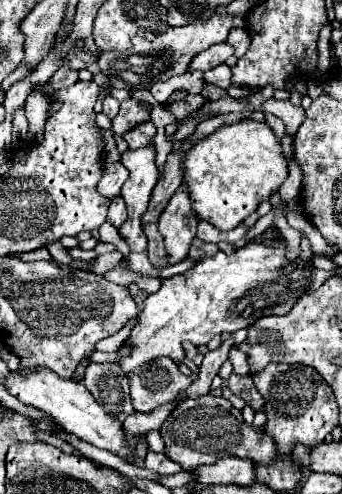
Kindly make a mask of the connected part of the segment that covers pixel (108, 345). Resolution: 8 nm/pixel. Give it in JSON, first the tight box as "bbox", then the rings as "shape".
{"bbox":[94,319,137,352],"shape":[[[130,319],[126,325],[115,335],[102,339],[95,344],[94,351],[116,352],[130,336],[137,319]]]}

